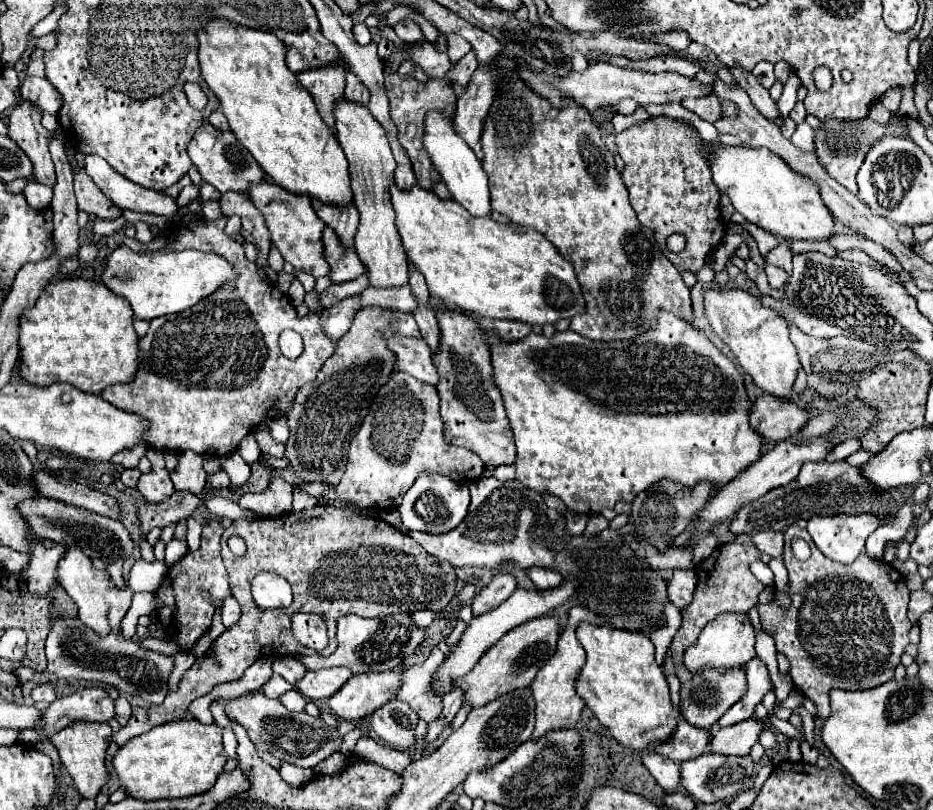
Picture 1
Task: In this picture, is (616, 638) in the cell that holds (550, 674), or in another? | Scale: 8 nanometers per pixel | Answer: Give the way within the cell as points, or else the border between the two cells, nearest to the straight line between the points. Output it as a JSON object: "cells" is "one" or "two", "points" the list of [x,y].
{"cells":"two","points":[[586,706],[583,699],[576,692],[576,678],[586,661],[586,653],[577,639],[576,630],[583,621],[588,621],[595,625],[604,624]]}

